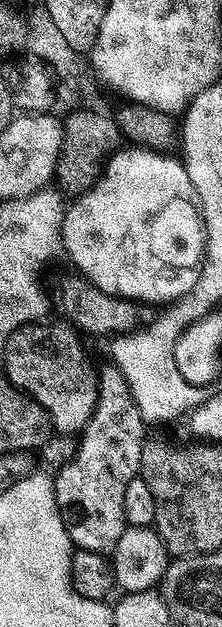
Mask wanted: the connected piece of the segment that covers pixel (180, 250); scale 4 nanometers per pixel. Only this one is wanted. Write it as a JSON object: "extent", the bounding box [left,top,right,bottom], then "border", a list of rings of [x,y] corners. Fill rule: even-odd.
{"extent":[63,147,206,306],"border":[[[125,147],[109,159],[100,179],[73,200],[76,201],[71,201],[67,205],[67,212],[64,215],[63,249],[66,251],[66,256],[68,252],[69,258],[76,263],[75,271],[83,276],[85,280],[90,281],[98,290],[102,290],[111,296],[121,296],[123,300],[139,302],[141,305],[144,303],[164,306],[169,302],[179,300],[194,286],[194,282],[198,282],[200,269],[203,268],[206,259],[204,217],[200,214],[200,201],[196,198],[196,188],[190,182],[183,163],[175,155],[152,152],[149,148]]]}

